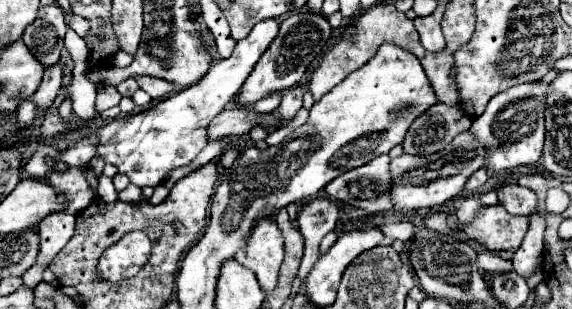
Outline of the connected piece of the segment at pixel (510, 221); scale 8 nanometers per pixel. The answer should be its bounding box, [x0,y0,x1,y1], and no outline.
[456,205,528,251]

